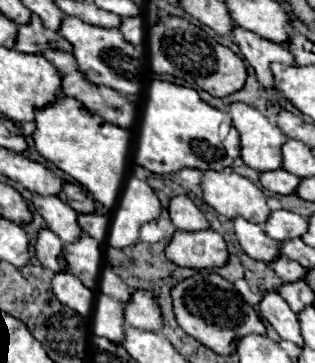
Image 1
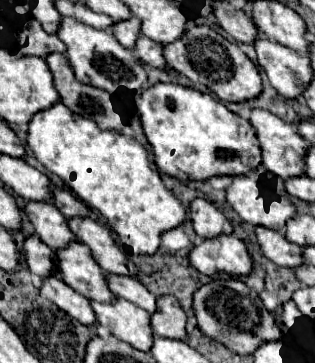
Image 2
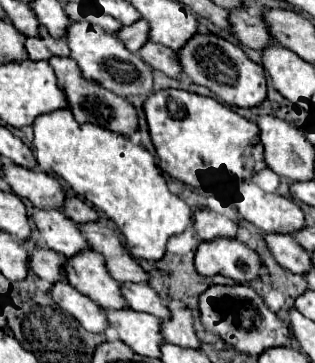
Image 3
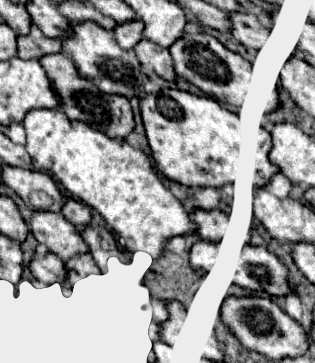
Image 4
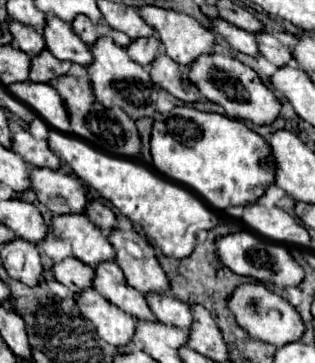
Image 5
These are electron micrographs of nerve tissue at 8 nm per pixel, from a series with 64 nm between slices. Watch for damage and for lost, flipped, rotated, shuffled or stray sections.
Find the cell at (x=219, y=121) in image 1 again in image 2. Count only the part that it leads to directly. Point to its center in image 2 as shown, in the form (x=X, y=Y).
(x=194, y=138)

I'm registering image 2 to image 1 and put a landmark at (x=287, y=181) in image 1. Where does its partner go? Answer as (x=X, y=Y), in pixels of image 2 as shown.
(x=302, y=183)

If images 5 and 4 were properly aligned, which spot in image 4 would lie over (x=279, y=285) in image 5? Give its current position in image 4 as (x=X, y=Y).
(x=286, y=302)

